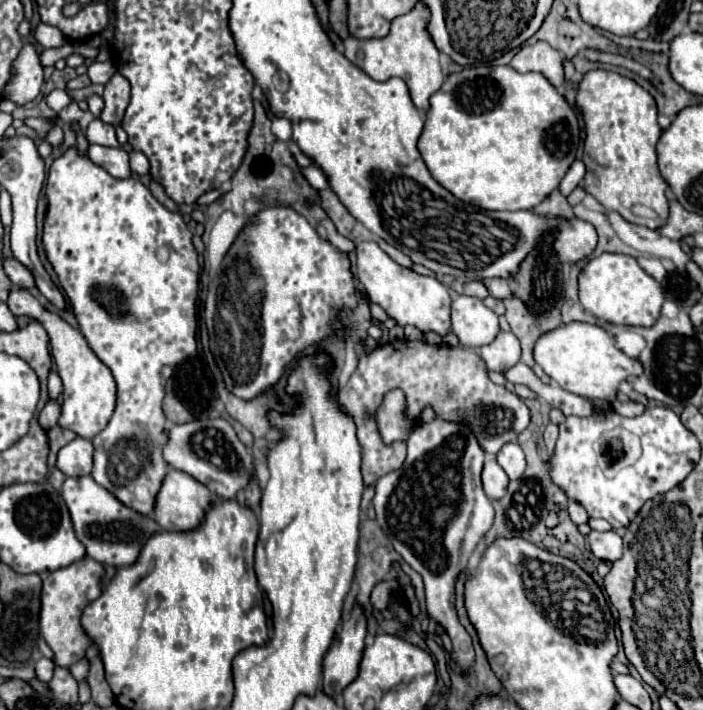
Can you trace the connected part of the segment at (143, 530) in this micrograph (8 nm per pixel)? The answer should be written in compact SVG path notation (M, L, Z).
M92 476L66 478L62 484L62 498L68 506L72 526L80 542L86 546L86 556L100 564L130 566L136 562L142 544L158 532L158 524L152 516L142 516L122 502L118 502L106 488L98 486Z

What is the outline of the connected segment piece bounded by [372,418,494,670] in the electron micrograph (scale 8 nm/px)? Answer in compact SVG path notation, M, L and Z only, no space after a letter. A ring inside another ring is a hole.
M434 418L432 422L418 422L412 436L408 438L408 456L402 468L378 478L376 494L372 506L376 510L376 520L382 532L392 542L394 550L424 578L426 586L426 608L428 614L440 622L450 640L452 640L452 656L458 666L466 670L474 662L474 648L468 632L460 626L456 608L454 608L454 586L458 574L468 566L472 552L476 550L482 536L490 530L494 522L494 508L490 498L482 490L480 472L484 464L484 450L476 442L476 436L462 422L448 422L442 418Z

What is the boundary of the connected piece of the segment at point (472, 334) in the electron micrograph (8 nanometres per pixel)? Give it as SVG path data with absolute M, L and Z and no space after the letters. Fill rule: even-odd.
M460 294L452 302L452 330L460 344L480 348L496 338L500 326L498 316L480 298Z

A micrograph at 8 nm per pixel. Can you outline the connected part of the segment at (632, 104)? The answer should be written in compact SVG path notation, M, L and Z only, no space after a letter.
M592 70L586 72L578 84L576 102L586 122L582 158L586 176L582 188L594 196L606 212L618 212L624 220L638 226L652 230L662 228L668 222L670 204L666 198L668 184L656 164L656 142L662 128L656 122L658 110L650 92L616 72Z

